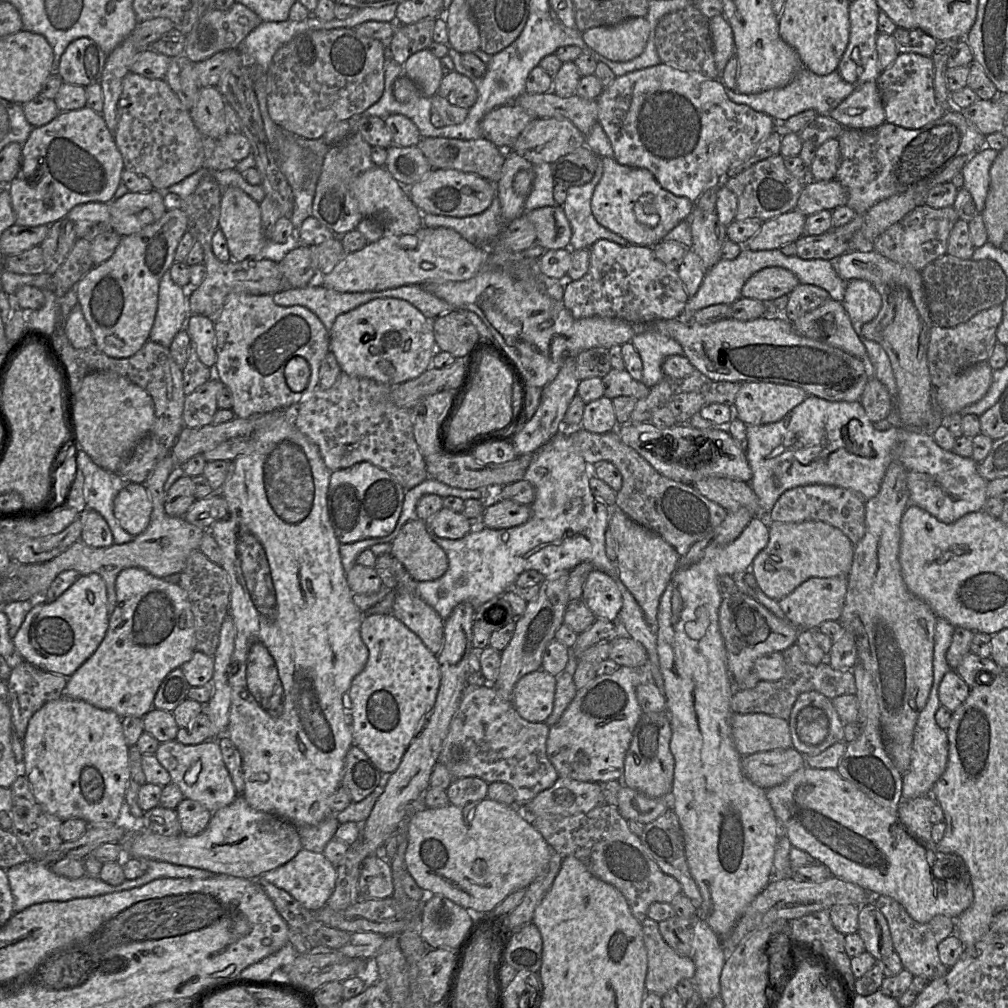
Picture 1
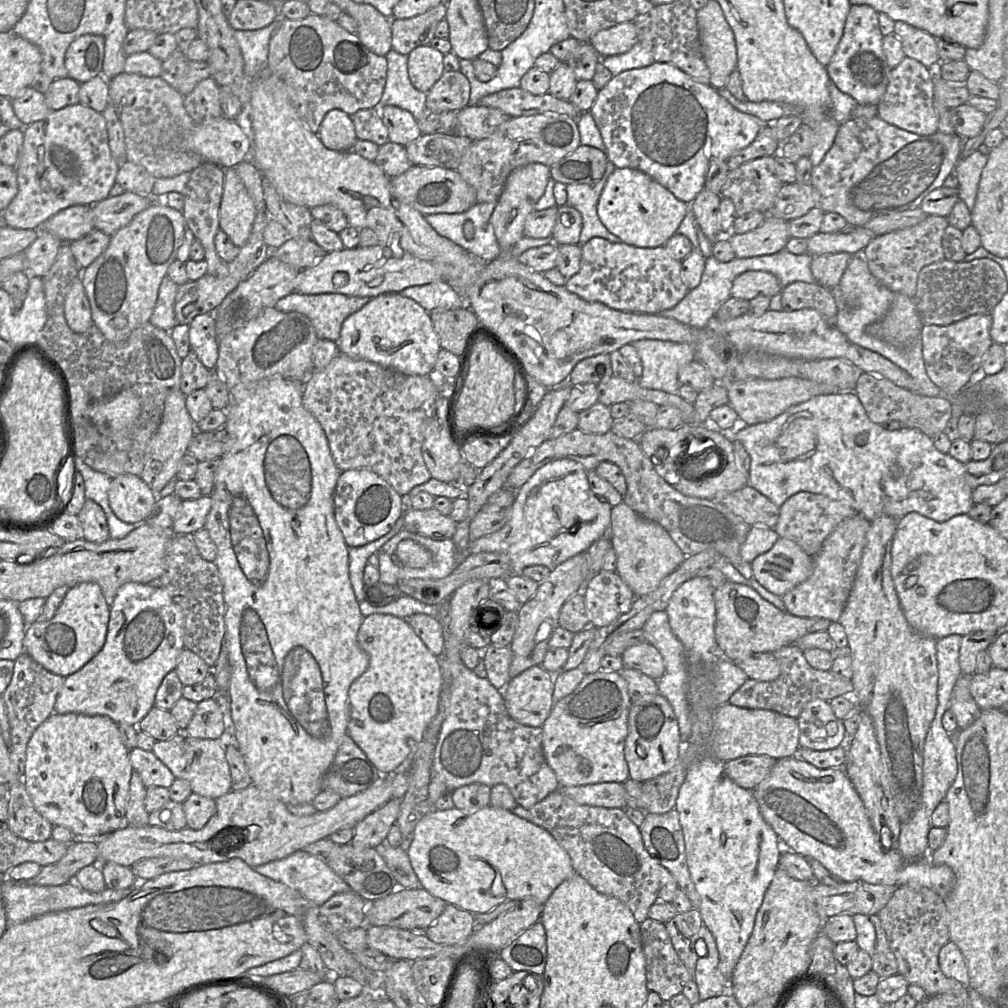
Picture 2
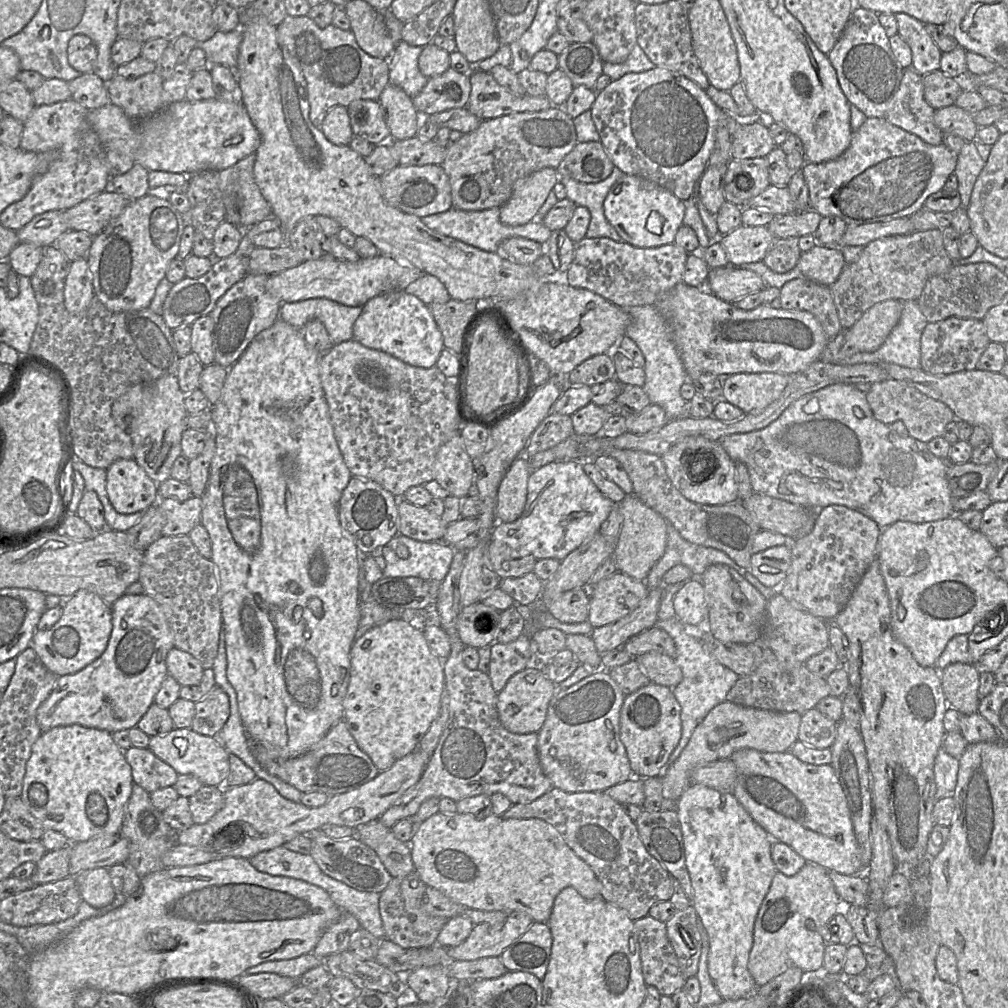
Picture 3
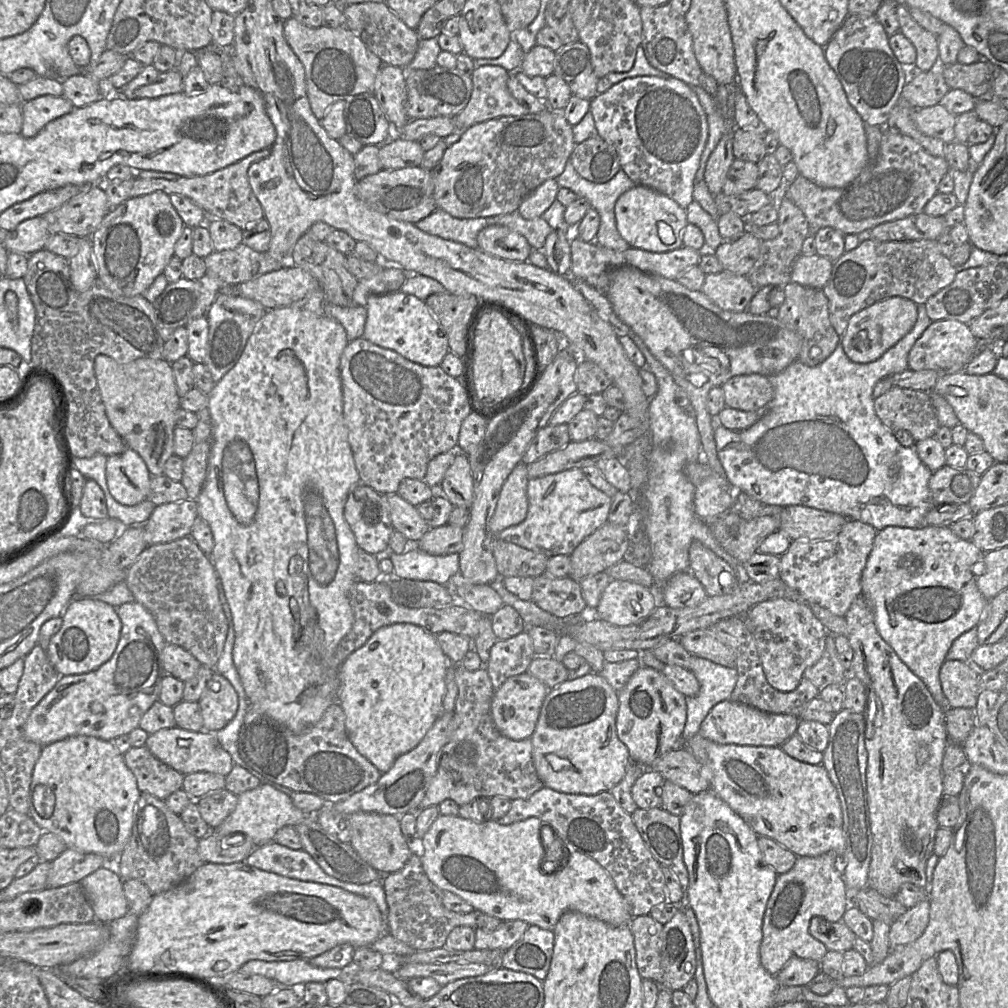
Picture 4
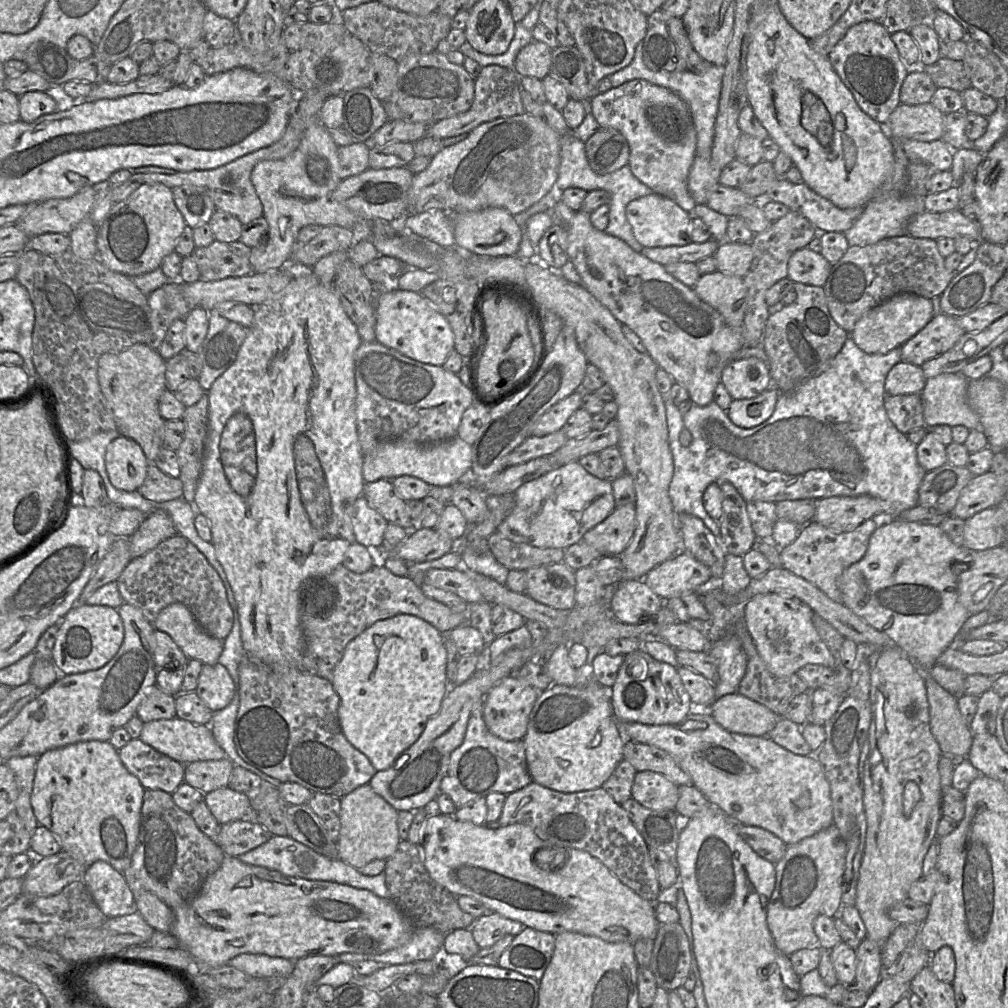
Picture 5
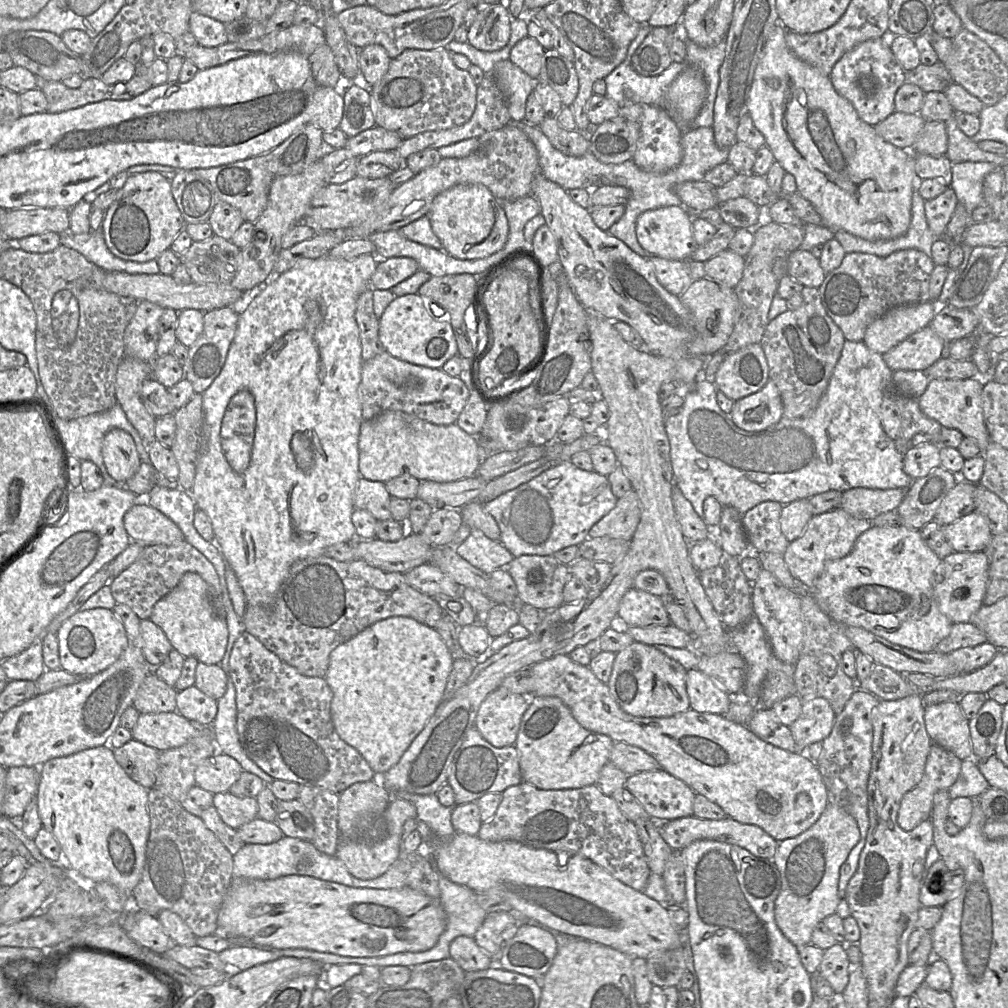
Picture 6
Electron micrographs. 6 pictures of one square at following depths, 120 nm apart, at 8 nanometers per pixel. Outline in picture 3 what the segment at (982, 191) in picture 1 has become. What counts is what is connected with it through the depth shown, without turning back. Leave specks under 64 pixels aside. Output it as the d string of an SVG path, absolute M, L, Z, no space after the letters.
M966 142L958 154L954 171L958 179L961 207L969 207L974 185L985 164L986 162L978 153L975 142Z

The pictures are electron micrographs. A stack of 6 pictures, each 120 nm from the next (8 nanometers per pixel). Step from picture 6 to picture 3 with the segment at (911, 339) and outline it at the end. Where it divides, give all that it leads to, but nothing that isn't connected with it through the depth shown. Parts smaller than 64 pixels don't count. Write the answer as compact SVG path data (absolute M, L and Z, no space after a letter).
M950 317L928 323L921 338L921 369L934 376L974 370L990 343L983 320Z

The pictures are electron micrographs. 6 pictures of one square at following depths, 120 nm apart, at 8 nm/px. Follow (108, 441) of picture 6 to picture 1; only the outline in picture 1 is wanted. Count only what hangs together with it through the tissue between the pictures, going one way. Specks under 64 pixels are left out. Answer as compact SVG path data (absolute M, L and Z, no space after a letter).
M127 483L114 499L114 515L129 534L138 536L149 526L152 500L144 484Z

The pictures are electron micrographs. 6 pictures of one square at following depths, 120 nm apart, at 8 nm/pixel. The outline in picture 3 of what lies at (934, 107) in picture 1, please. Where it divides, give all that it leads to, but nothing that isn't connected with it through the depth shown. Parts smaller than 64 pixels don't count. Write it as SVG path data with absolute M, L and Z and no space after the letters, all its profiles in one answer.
M912 67L906 68L885 118L937 146L943 143L943 133L934 122L934 113L935 109L924 98L923 76Z

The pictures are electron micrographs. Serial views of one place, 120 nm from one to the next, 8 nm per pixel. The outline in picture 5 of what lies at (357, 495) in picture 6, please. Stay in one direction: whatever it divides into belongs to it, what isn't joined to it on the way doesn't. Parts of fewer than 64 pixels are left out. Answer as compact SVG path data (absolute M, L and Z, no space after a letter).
M379 479L365 483L362 495L388 523L407 530L418 527L418 523L413 521L408 514L407 502L396 493L391 480Z

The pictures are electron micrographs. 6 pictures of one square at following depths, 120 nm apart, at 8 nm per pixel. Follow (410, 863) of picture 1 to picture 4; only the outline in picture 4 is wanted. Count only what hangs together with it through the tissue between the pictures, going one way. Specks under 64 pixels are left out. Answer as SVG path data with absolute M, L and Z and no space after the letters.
M439 814L439 816L438 816L438 817L437 817L437 818L436 818L436 819L435 819L435 821L434 821L434 822L433 822L433 823L432 823L432 825L431 825L431 827L430 827L430 828L429 828L429 830L428 830L428 831L427 831L427 832L426 832L426 833L425 833L425 835L424 835L424 836L423 836L423 837L422 837L422 838L421 838L421 840L422 840L422 845L423 845L423 854L422 854L422 856L421 856L421 862L422 862L422 866L423 866L423 869L424 869L424 871L425 871L425 873L426 873L426 874L427 874L427 876L428 876L428 878L429 878L429 879L430 879L430 880L431 880L431 881L432 881L432 882L433 882L433 883L434 883L434 884L435 884L435 885L436 885L436 886L437 886L437 887L439 887L439 888L440 888L440 889L442 889L442 890L443 890L443 891L449 891L449 892L452 892L452 893L454 893L454 894L456 894L456 895L458 895L458 896L459 896L459 897L461 897L461 898L462 898L462 899L463 899L463 900L465 900L465 901L466 901L466 902L468 902L468 903L469 903L469 904L470 904L470 905L471 905L471 906L472 906L472 907L473 907L473 908L474 908L474 909L475 909L475 910L478 910L478 911L481 911L481 912L483 912L483 913L485 913L485 914L487 914L487 915L489 915L489 916L492 916L492 917L495 917L495 918L498 918L498 919L500 919L500 920L502 920L502 921L509 921L509 920L521 920L521 921L524 921L524 922L526 922L526 923L527 923L527 924L528 924L528 925L535 925L535 926L538 926L538 927L540 927L540 928L542 928L542 929L545 929L545 930L550 930L550 931L553 931L553 929L554 929L554 927L555 927L555 925L556 925L556 924L557 924L557 922L558 922L558 920L559 920L559 919L560 919L560 917L561 917L561 916L562 916L562 915L563 915L563 914L564 914L564 913L565 913L565 912L568 912L568 911L573 911L573 912L578 912L578 913L581 913L581 914L583 914L583 915L586 915L586 916L589 916L589 917L592 917L592 918L595 918L595 919L598 919L598 920L601 920L601 921L603 921L603 922L605 922L605 923L607 923L607 924L609 924L609 925L612 925L612 926L621 926L621 925L624 925L624 924L629 924L629 923L630 923L630 921L631 921L631 920L632 920L632 918L633 918L633 917L632 917L632 915L631 915L631 912L630 912L630 906L629 906L629 904L628 904L628 903L627 903L627 901L626 901L626 900L625 900L625 899L624 899L624 897L623 897L623 896L622 896L622 895L621 895L621 894L620 894L620 892L619 892L619 891L618 891L618 890L617 890L617 888L616 888L616 886L615 886L615 884L614 884L614 881L613 881L613 879L612 879L612 878L611 878L611 876L610 876L610 875L609 875L609 874L608 874L608 873L607 873L607 872L606 872L606 870L604 870L604 869L603 869L603 868L602 868L602 867L601 867L601 866L600 866L600 865L599 865L599 864L598 864L598 863L597 863L597 862L596 862L596 861L594 861L594 860L593 860L593 859L591 859L591 858L590 858L590 857L588 857L588 856L585 856L585 855L583 855L583 854L581 854L581 853L579 853L579 852L576 852L576 851L570 851L570 850L569 850L569 848L568 848L568 847L567 847L567 846L565 846L565 850L564 850L564 861L563 861L563 863L562 863L562 865L561 865L561 866L560 866L560 867L559 867L559 868L557 868L557 869L556 869L556 870L555 870L555 871L554 871L554 872L545 872L545 871L544 871L544 860L545 860L545 857L546 857L546 856L547 856L547 858L549 858L549 854L548 854L548 853L549 853L549 851L550 851L550 850L551 850L551 857L552 857L552 854L553 854L553 855L556 855L556 854L557 854L557 853L556 853L556 852L558 852L558 851L559 851L559 850L560 850L560 855L559 855L559 857L558 857L558 856L557 856L557 859L556 859L556 860L555 860L555 861L554 861L554 863L557 863L557 862L558 862L558 861L559 861L559 859L560 859L560 856L561 856L561 855L563 855L563 853L562 853L562 850L563 850L563 849L562 849L562 847L561 847L561 846L558 846L558 843L559 843L559 842L558 842L558 841L557 841L557 839L556 839L556 838L552 838L552 835L553 835L553 834L552 834L552 832L551 832L551 831L548 831L548 830L546 830L546 838L547 838L547 840L546 840L546 841L545 841L545 836L543 836L543 842L542 842L542 834L541 834L541 828L542 828L542 827L544 827L544 826L545 826L545 825L544 825L544 824L543 824L543 822L542 822L542 821L541 821L541 820L540 820L540 819L538 819L538 818L536 818L536 817L530 817L530 818L528 818L528 819L526 819L526 820L523 820L523 821L518 821L518 822L514 822L514 823L512 823L512 824L500 824L500 823L499 823L499 822L498 822L498 821L497 821L497 820L494 820L494 819L488 819L488 820L485 820L485 821L482 821L482 822L476 822L476 821L473 821L473 820L471 820L471 819L465 819L465 818L463 818L463 817L460 817L460 816L459 816L459 815L443 815L443 814Z

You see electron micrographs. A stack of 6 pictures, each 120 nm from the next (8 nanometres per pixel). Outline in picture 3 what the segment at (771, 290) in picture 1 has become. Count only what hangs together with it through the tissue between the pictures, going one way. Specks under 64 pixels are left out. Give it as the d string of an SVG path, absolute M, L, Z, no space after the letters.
M727 265L710 269L705 289L724 300L734 304L735 301L765 289L766 283L755 272Z

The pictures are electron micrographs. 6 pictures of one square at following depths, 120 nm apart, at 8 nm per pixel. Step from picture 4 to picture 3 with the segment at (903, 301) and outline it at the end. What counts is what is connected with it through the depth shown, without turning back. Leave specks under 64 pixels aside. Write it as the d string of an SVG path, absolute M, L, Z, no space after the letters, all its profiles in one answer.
M885 300L868 309L849 330L844 331L845 342L836 355L835 363L837 365L846 365L844 360L854 354L876 351L898 324L901 313L902 301L899 300Z

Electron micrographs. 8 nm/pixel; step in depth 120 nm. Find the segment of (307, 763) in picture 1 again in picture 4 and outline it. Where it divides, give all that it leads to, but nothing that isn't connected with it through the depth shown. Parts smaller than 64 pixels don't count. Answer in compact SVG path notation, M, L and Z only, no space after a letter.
M300 304L269 309L249 337L237 363L207 395L213 442L206 480L195 501L199 518L202 518L212 531L214 547L210 554L210 561L221 581L232 614L235 632L233 663L249 705L258 707L269 718L296 735L307 732L321 719L330 705L338 702L341 666L337 666L335 651L342 638L350 631L354 621L350 604L350 589L358 580L359 547L344 518L344 506L349 492L360 483L360 477L348 441L348 428L343 416L340 359L348 342L344 327L327 315L317 316L306 311Z

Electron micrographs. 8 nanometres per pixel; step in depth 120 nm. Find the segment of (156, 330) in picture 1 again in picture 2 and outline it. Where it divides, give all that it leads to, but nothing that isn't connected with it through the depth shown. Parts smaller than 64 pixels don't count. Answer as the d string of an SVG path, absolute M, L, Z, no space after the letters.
M167 275L162 279L157 301L149 319L153 326L170 332L178 324L174 311L178 287Z

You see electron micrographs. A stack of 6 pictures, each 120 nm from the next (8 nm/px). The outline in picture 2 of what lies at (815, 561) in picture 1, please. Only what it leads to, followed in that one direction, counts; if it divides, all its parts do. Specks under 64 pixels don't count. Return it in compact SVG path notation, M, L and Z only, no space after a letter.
M781 537L770 550L758 555L751 562L752 578L766 590L780 597L804 582L811 575L812 568L813 556L805 553L795 542Z

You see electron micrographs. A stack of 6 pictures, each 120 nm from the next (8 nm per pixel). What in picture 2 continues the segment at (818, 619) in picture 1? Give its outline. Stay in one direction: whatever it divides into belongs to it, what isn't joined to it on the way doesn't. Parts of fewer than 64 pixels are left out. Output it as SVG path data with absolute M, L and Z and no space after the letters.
M856 514L837 525L824 540L820 551L813 556L811 575L781 596L786 612L798 617L838 622L853 586L870 523L868 519Z

